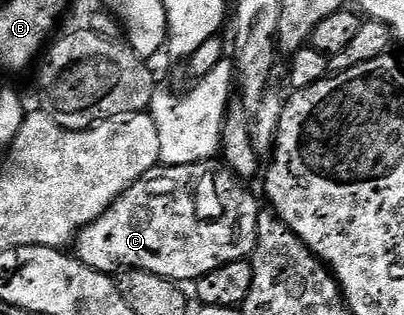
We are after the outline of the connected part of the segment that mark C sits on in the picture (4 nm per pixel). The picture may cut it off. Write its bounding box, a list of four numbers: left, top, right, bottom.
[75,160,259,284]

